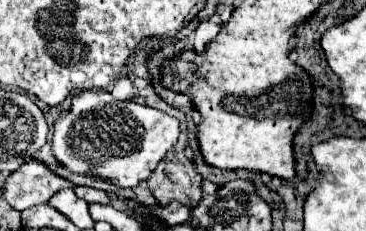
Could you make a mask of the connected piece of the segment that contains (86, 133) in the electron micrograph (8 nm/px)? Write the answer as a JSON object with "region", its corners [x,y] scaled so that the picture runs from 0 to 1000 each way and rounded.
{"region":[[[235,390],[197,416],[186,494],[148,528],[142,667],[202,753],[257,753],[311,805],[372,814],[481,623],[486,580],[486,519],[426,468],[317,433],[290,390]]]}

